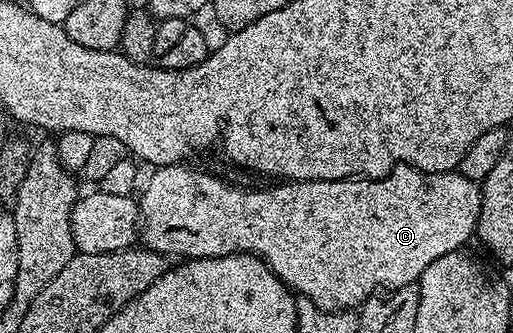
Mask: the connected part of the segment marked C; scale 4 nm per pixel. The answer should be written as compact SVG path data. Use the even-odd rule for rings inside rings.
M173 163L167 167L153 168L149 173L150 184L143 186L140 191L140 243L149 251L155 251L167 257L182 255L183 260L187 259L219 259L222 255L233 255L245 253L256 255L263 259L278 278L297 293L301 298L311 299L320 309L325 311L349 311L361 308L362 304L382 289L393 289L403 287L409 283L417 283L418 279L440 257L448 253L465 248L469 239L475 238L478 230L478 218L482 212L482 188L479 184L468 181L468 177L459 175L457 170L441 171L440 173L428 173L417 171L415 167L394 168L389 175L380 179L364 179L355 177L353 179L303 179L301 181L282 181L279 187L258 187L255 191L245 191L242 187L233 187L214 175L205 175L202 171L193 171L182 163Z

